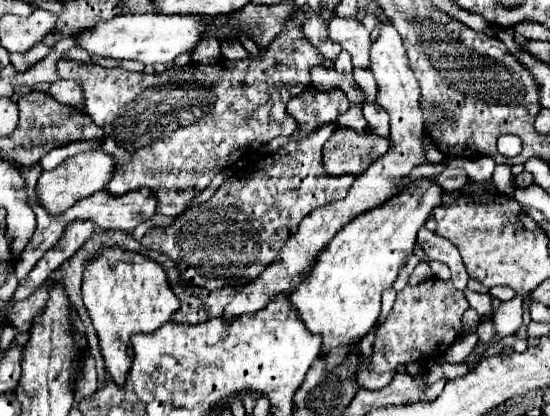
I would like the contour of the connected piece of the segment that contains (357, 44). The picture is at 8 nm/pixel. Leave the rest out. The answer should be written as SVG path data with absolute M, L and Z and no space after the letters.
M331 18L329 34L353 56L353 66L369 68L371 34L357 18Z

